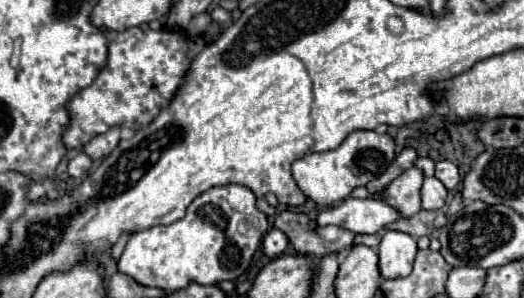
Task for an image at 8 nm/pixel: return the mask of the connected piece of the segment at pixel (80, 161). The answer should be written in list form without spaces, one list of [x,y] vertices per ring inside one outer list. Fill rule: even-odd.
[[[80,152],[78,156],[74,156],[74,158],[70,160],[70,164],[68,164],[68,174],[70,174],[72,178],[82,178],[82,176],[88,174],[90,166],[92,166],[92,160],[90,160],[84,152]]]

